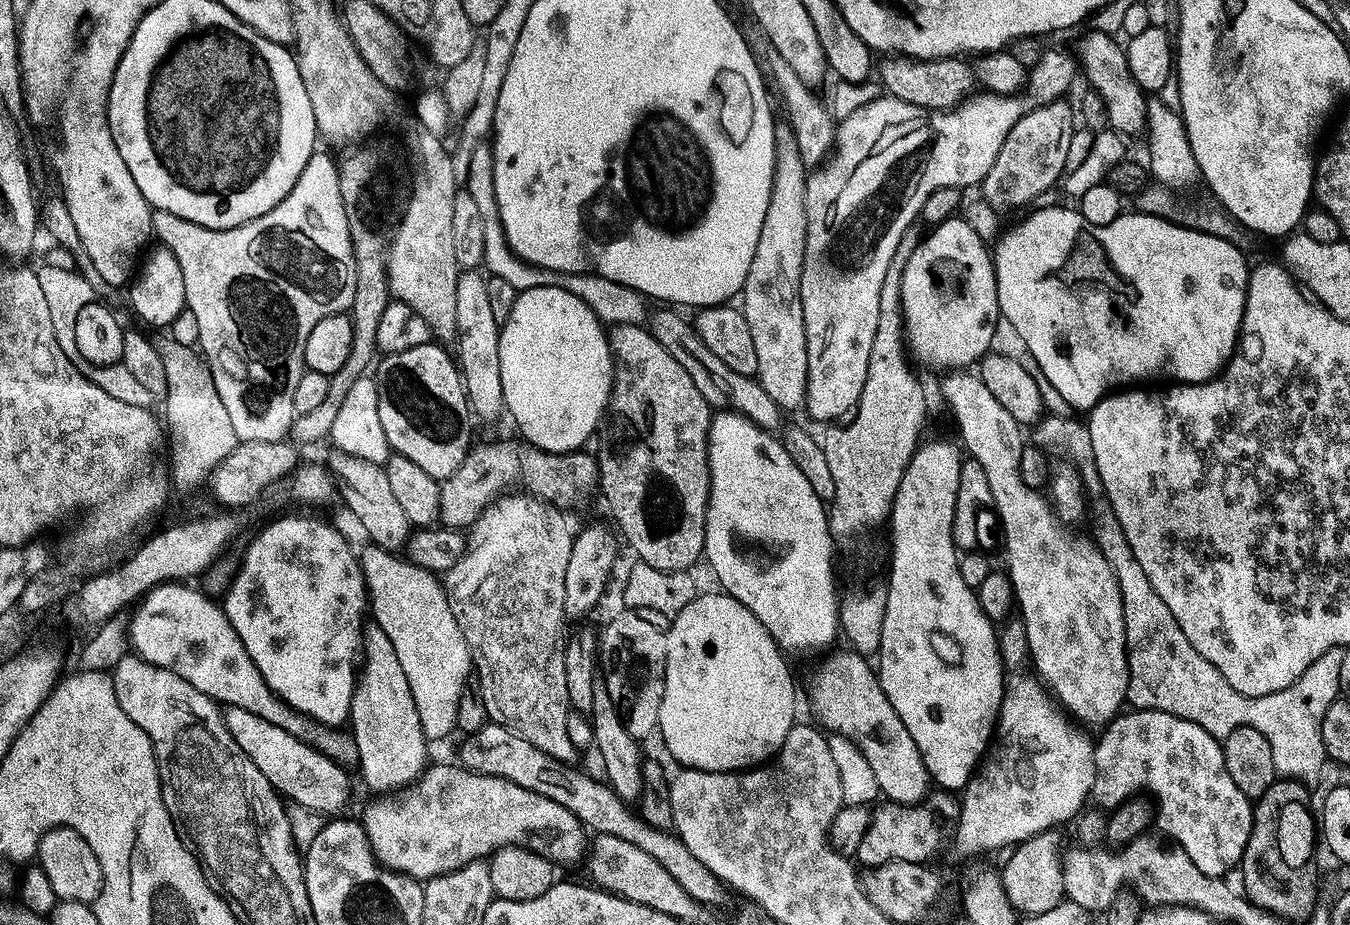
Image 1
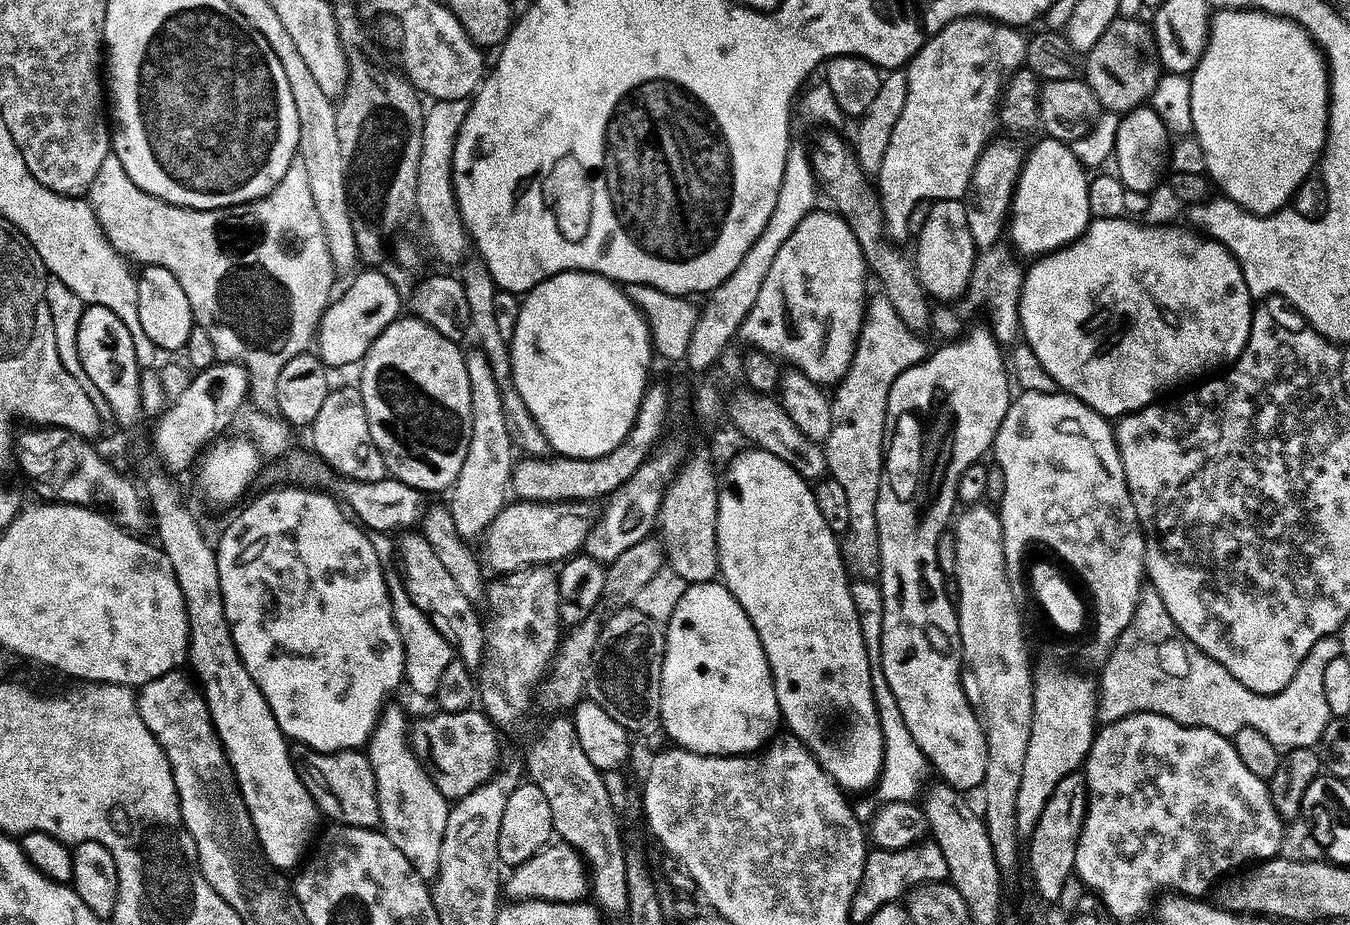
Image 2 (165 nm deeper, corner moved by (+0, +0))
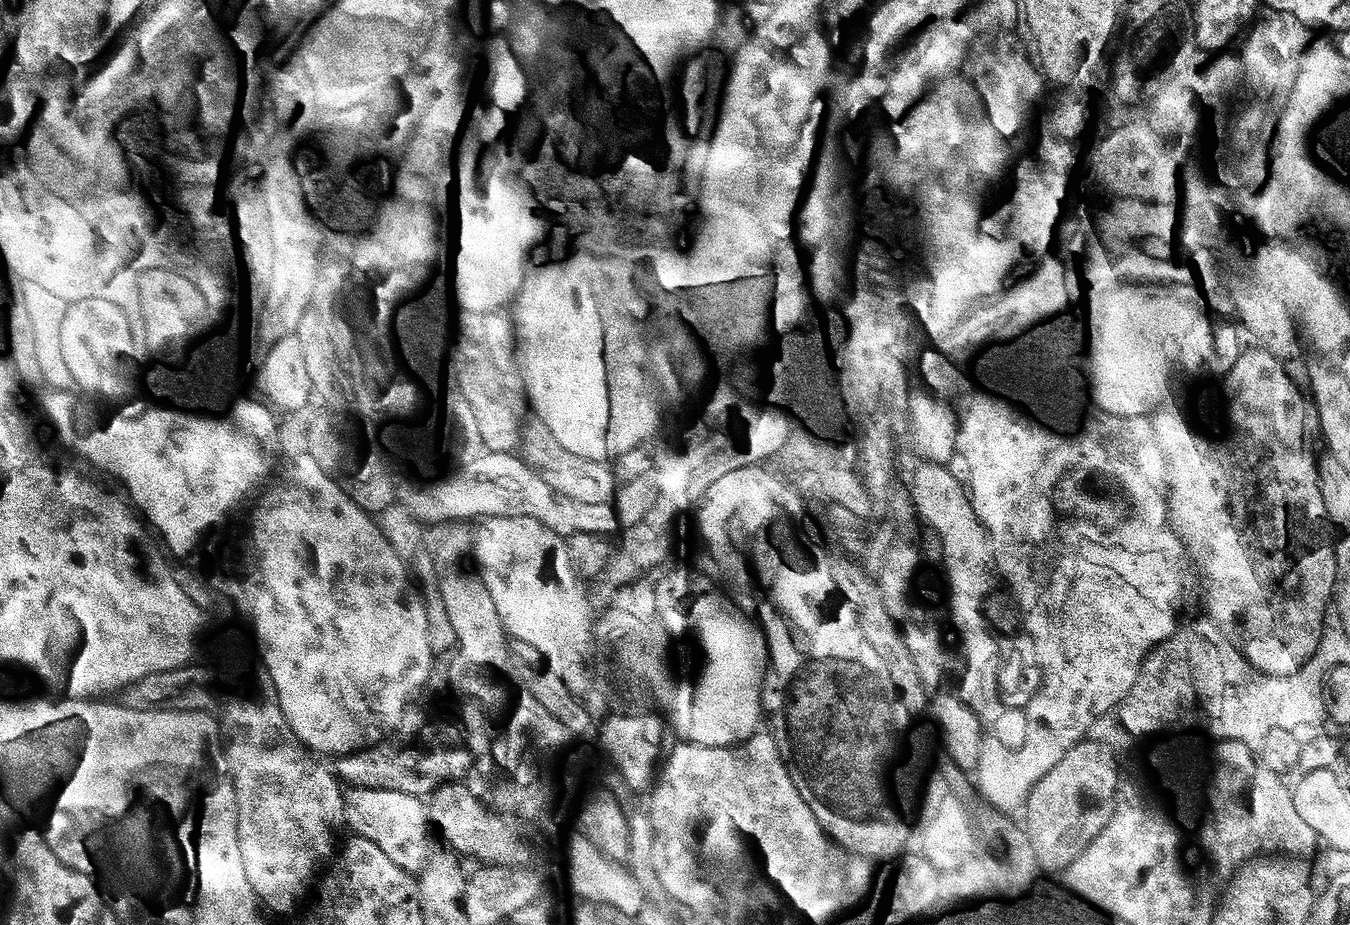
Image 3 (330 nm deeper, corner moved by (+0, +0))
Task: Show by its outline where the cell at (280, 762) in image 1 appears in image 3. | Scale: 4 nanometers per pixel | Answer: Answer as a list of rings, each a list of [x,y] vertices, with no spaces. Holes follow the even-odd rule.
[[[348,786],[342,792],[342,820],[343,823],[344,820],[348,823],[353,837],[372,842],[378,850],[382,850],[382,854],[386,854],[386,858],[390,858],[390,862],[394,862],[394,866],[398,866],[408,873],[416,874],[419,873],[420,865],[426,856],[426,847],[424,848],[426,820],[421,809],[420,812],[416,809],[416,804],[417,801],[413,797],[402,794],[398,790],[374,790],[373,788]]]

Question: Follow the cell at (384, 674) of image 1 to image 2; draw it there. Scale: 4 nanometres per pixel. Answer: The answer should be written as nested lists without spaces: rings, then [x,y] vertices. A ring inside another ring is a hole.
[[[389,703],[376,719],[366,745],[366,755],[374,772],[376,797],[380,811],[379,827],[386,838],[406,854],[410,866],[426,882],[436,879],[442,854],[442,834],[450,801],[436,789],[429,769],[420,765],[418,757],[408,745],[408,720],[398,705]]]

